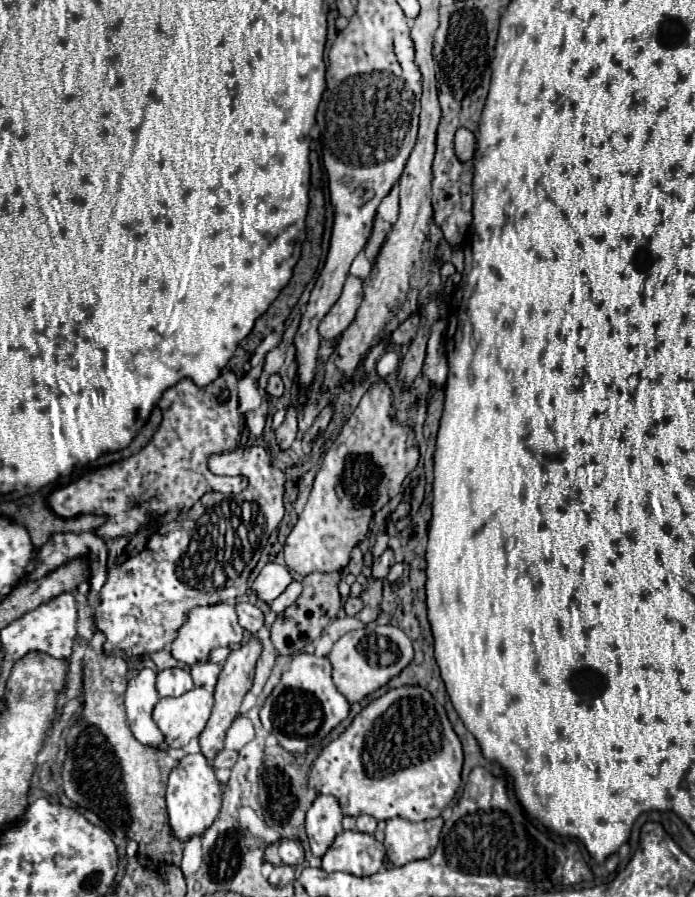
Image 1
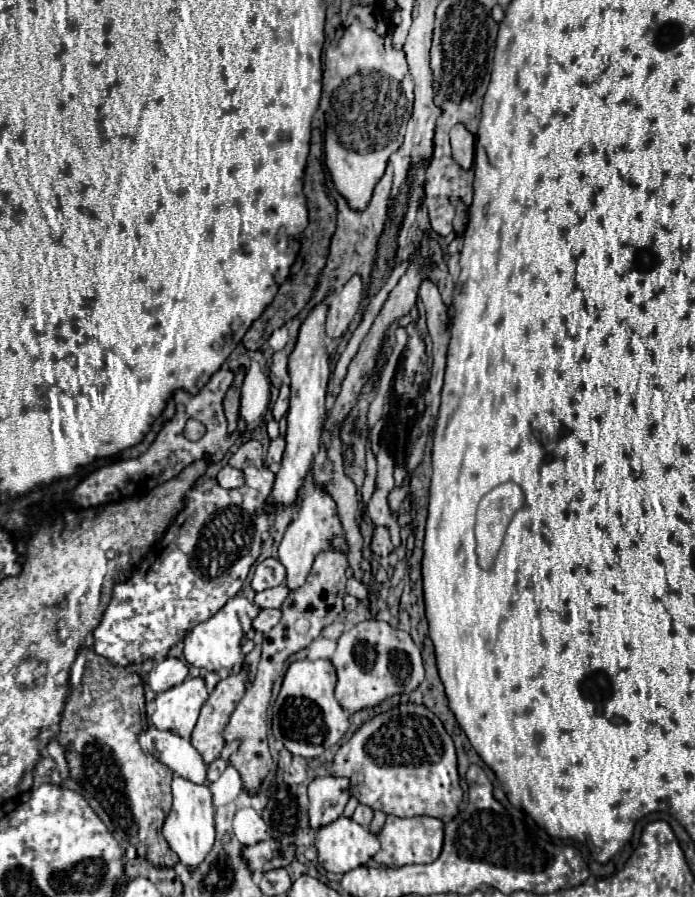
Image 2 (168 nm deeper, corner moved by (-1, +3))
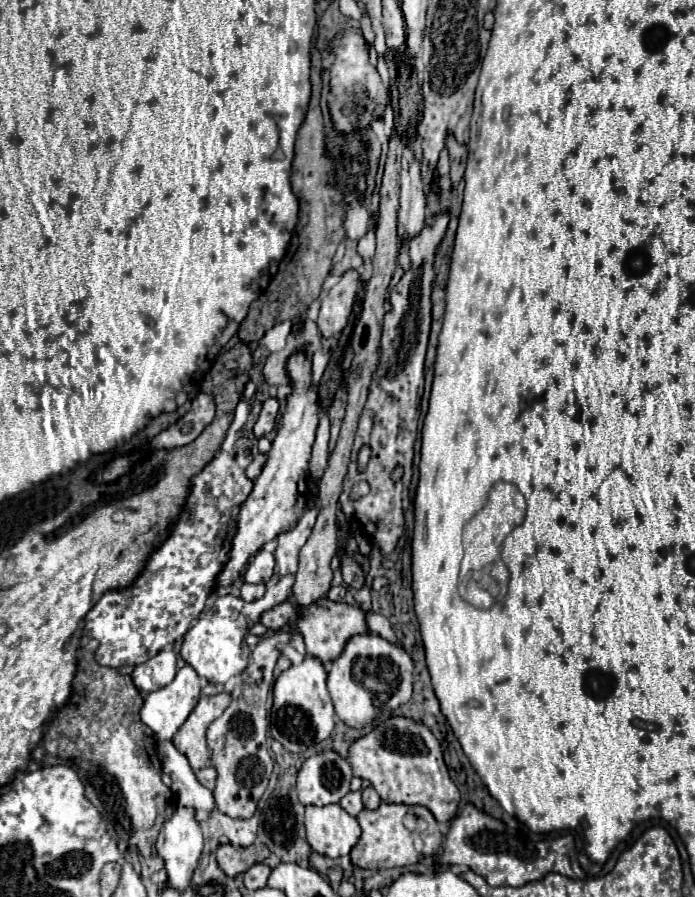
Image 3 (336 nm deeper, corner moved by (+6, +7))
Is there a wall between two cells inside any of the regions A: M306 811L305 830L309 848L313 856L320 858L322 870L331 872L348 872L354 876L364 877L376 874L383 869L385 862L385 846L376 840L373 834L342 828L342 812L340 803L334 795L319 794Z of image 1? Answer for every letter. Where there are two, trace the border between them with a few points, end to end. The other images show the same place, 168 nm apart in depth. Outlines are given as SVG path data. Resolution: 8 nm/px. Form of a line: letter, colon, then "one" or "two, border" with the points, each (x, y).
A: two, border (342, 828), (329, 843), (320, 857)

